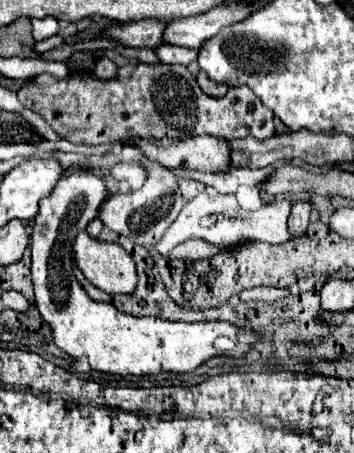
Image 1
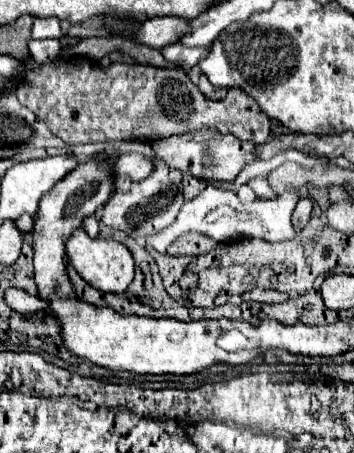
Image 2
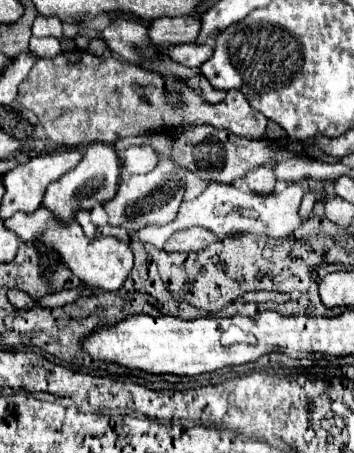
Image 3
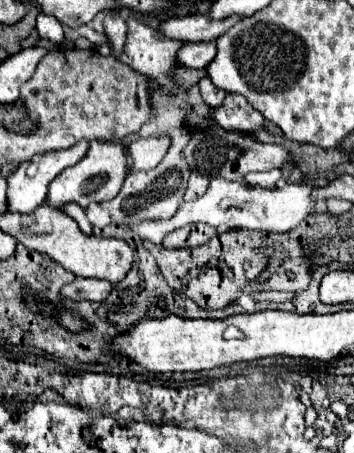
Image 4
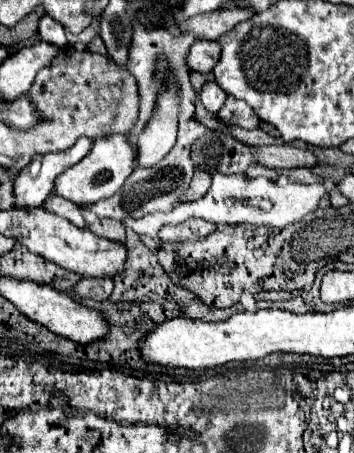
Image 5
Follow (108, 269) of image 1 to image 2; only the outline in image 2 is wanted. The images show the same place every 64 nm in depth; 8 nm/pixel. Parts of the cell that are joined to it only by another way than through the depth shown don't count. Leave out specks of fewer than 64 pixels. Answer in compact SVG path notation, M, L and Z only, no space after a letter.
M76 228L72 236L66 240L66 256L74 270L96 290L102 292L124 292L134 280L134 260L130 250L116 240L100 240L90 238L82 228Z

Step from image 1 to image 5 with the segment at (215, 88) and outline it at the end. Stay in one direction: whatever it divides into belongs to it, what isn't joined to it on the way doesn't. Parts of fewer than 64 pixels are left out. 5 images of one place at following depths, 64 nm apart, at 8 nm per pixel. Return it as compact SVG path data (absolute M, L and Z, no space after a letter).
M216 82L204 84L204 88L202 88L202 92L200 92L200 102L202 102L202 106L204 106L208 112L216 114L216 112L222 108L224 100L226 100L226 92L224 92Z

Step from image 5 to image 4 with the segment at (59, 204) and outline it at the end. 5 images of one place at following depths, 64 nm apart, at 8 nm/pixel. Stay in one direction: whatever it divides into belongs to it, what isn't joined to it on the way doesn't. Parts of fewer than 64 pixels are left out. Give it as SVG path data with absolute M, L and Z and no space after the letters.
M64 204L64 208L60 208L60 210L66 212L66 216L72 216L72 220L78 222L78 226L80 226L80 230L82 230L84 234L92 234L92 226L90 226L84 210L82 210L78 204Z

